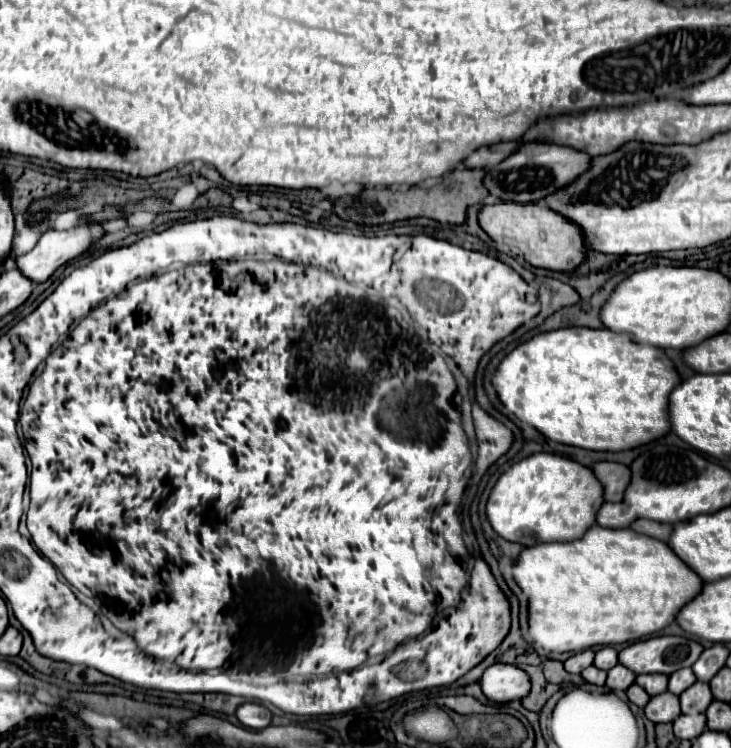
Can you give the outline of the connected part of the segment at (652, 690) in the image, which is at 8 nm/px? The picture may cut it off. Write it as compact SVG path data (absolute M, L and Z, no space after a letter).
M640 674L640 676L636 676L636 684L642 686L650 696L656 696L656 694L666 692L668 676L664 676L664 674Z

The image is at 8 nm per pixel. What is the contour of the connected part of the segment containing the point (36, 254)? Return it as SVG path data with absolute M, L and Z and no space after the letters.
M82 224L82 226L74 226L70 230L46 230L38 244L34 246L34 250L30 250L28 254L24 256L18 256L16 258L16 266L18 270L30 278L30 282L34 282L34 286L46 282L54 272L56 268L60 268L62 264L66 264L68 260L80 256L92 242L96 242L100 236L104 234L104 226L102 224Z

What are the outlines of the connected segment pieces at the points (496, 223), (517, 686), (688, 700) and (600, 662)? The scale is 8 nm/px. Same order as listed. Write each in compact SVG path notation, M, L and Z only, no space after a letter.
M500 202L492 206L482 206L478 210L480 228L504 250L506 254L522 256L536 268L546 270L574 270L586 254L580 230L564 220L560 214L554 214L544 204L512 204Z
M492 664L480 678L480 688L490 702L520 700L530 692L530 678L524 670L510 664Z
M694 682L688 690L684 690L684 694L680 694L680 708L682 714L698 714L698 712L706 712L706 708L712 702L712 692L710 686L704 682Z
M606 646L606 648L602 648L602 650L596 652L596 660L594 660L596 668L610 670L616 664L618 664L618 652L612 646Z

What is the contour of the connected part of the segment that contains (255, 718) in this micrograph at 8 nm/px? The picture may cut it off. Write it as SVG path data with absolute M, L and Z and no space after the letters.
M246 702L242 706L238 706L236 710L236 718L240 720L242 726L252 728L252 730L262 730L266 726L270 726L270 710L264 708L262 704L254 704L254 702Z

